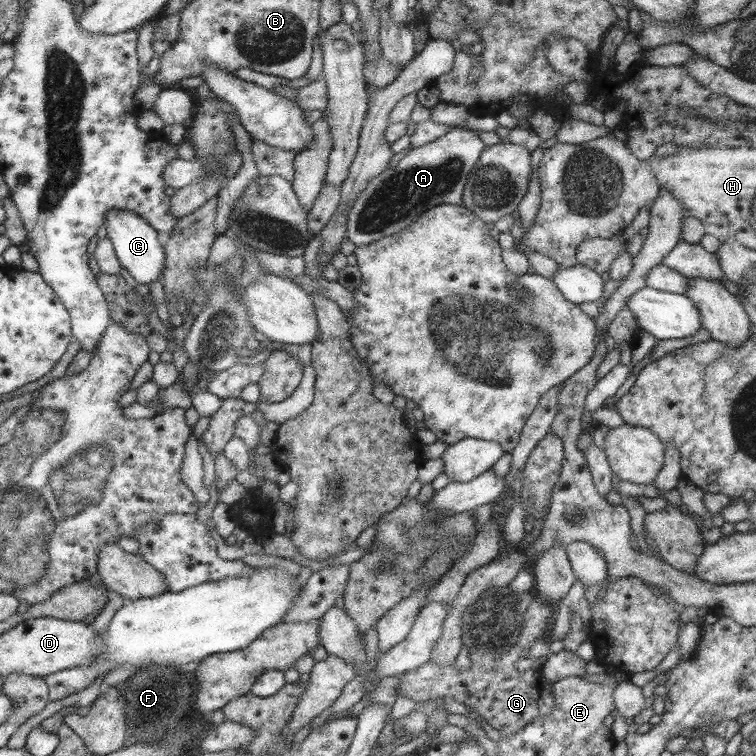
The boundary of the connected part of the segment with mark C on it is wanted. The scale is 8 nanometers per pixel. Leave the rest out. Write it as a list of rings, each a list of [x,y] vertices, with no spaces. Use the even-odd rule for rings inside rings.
[[[108,209],[106,234],[120,264],[128,270],[139,285],[149,285],[150,282],[159,279],[160,271],[166,267],[166,253],[159,242],[160,232],[149,221],[128,209]]]

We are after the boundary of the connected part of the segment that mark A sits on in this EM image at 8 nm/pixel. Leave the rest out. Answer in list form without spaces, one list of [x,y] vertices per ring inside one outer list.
[[[448,129],[428,144],[413,148],[393,168],[386,168],[382,175],[370,181],[360,193],[348,214],[346,239],[355,246],[362,246],[396,234],[414,224],[420,215],[441,204],[462,205],[463,190],[468,176],[486,144],[472,132]]]

